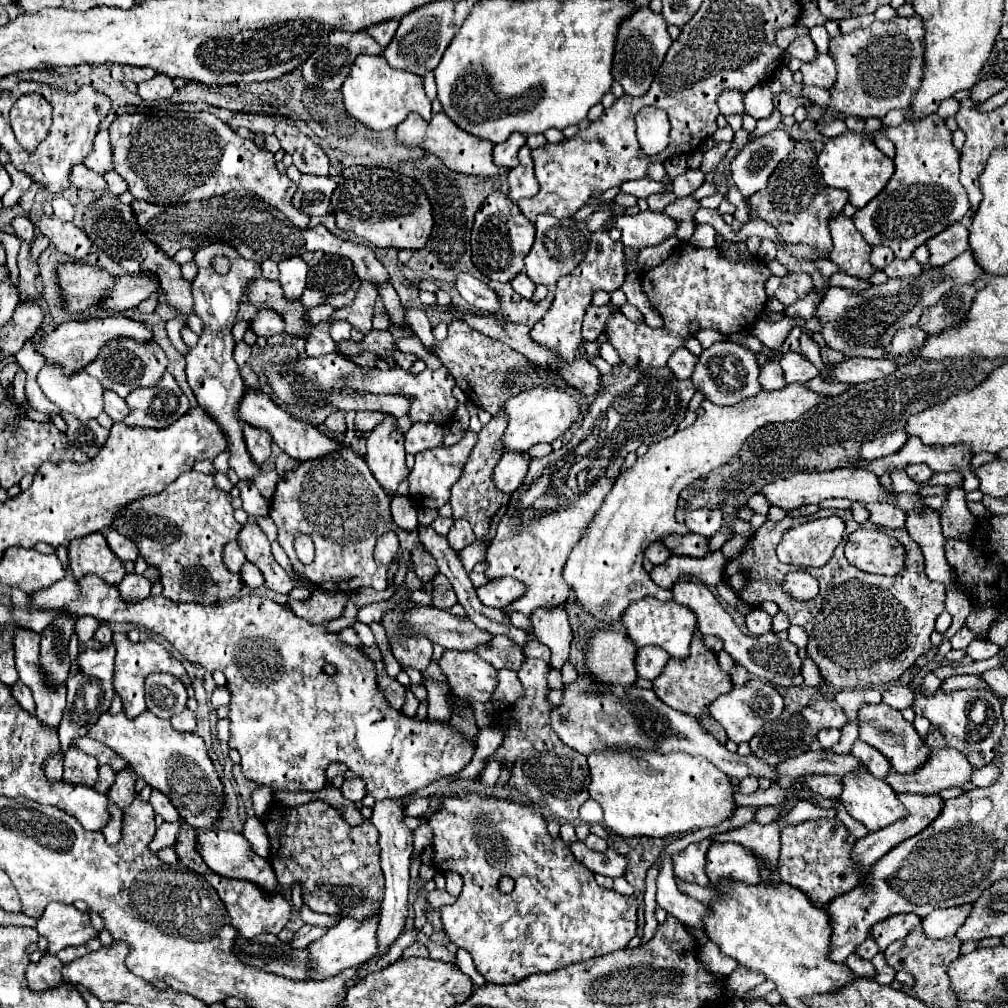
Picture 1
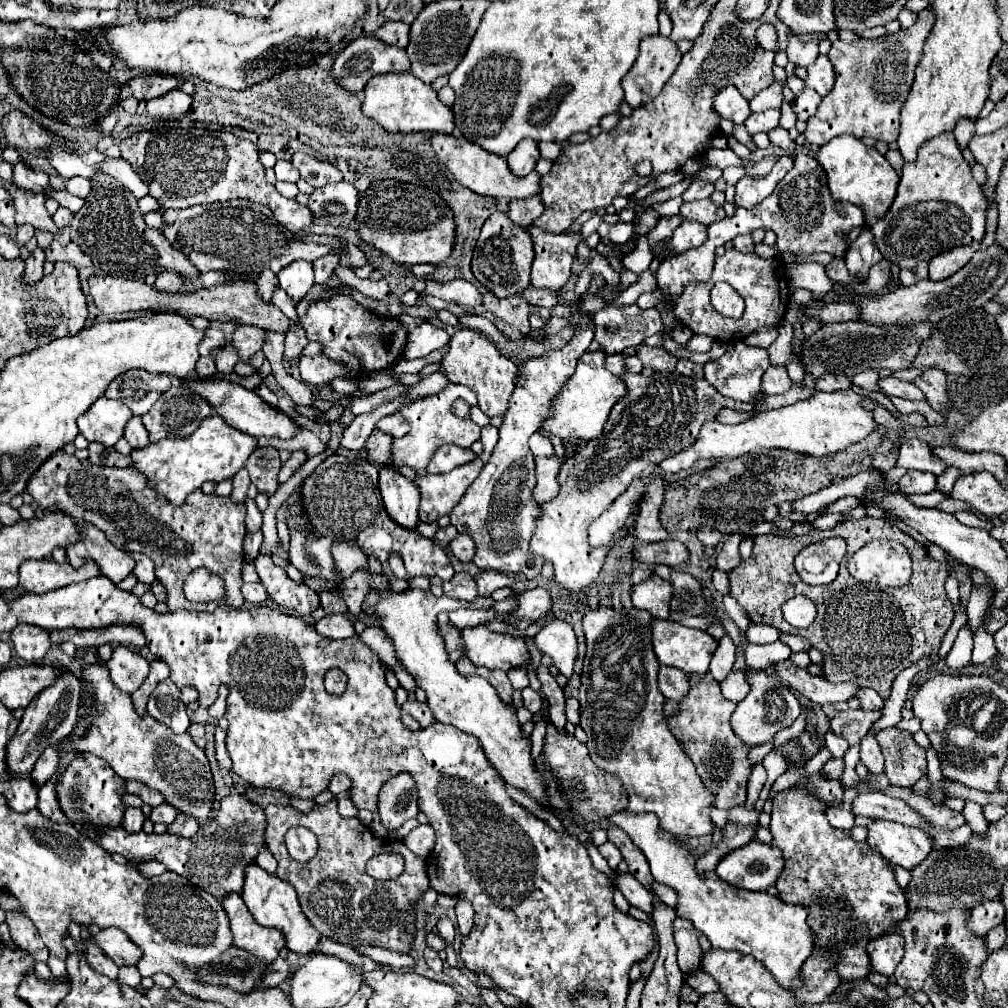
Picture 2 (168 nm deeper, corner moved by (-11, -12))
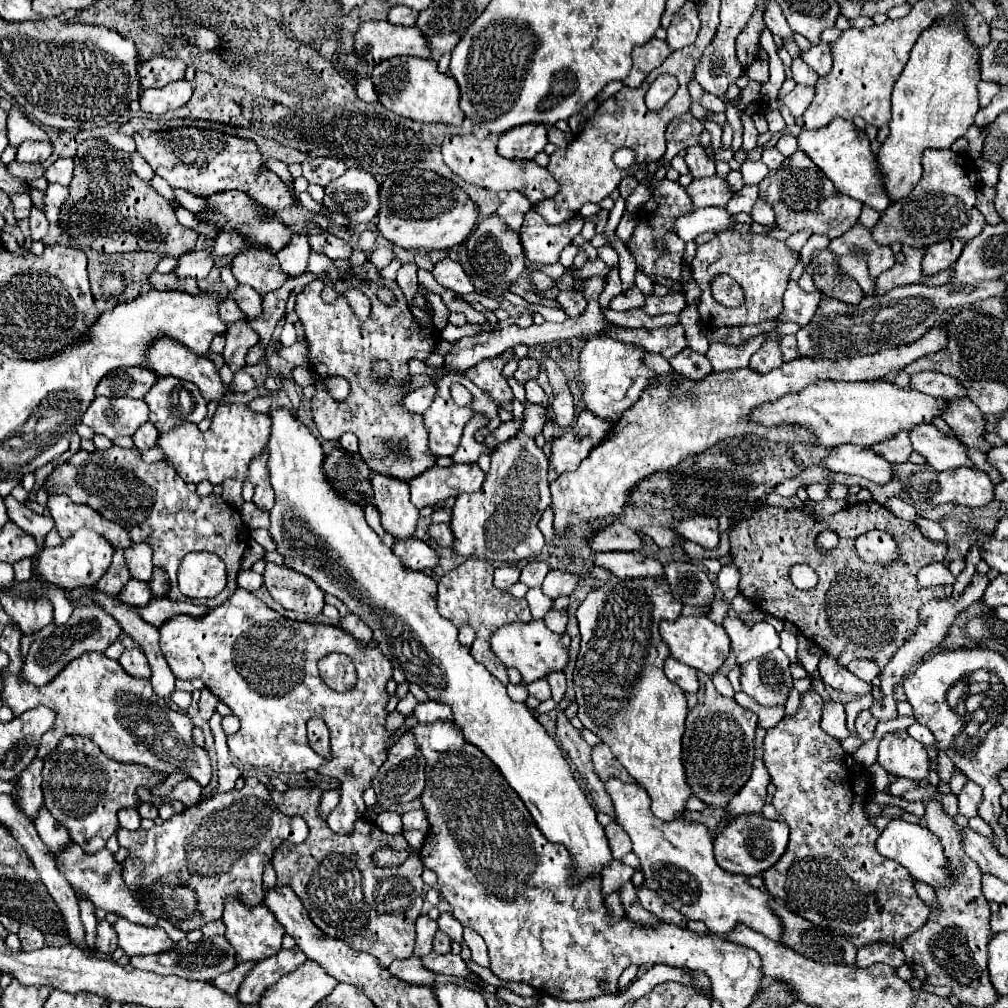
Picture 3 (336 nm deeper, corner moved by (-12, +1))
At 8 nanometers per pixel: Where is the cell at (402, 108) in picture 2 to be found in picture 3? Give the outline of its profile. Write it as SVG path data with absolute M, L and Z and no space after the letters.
M392 57L382 61L372 71L372 81L380 103L394 111L396 115L422 121L422 123L444 123L444 125L462 125L464 113L458 107L460 89L454 77L448 77L438 71L438 63L432 59L420 57Z

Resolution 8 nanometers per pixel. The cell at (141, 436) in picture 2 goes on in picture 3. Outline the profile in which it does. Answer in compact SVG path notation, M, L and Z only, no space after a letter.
M144 423L144 427L140 427L140 431L136 431L136 435L132 437L134 439L134 445L140 449L140 451L146 451L150 447L156 447L158 443L158 429L152 427L152 423Z

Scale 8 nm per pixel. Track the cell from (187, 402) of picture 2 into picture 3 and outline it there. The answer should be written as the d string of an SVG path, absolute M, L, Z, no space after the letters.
M156 379L156 385L146 393L144 401L150 407L150 423L160 429L160 433L170 431L182 423L200 423L206 417L206 399L196 391L194 383L184 383L182 379Z

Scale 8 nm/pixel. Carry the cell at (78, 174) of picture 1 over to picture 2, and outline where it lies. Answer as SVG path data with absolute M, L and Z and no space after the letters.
M75 176L75 178L69 178L67 180L67 192L71 192L71 194L75 194L75 196L81 196L81 198L87 198L89 194L91 194L91 180L89 178L79 178L79 176Z

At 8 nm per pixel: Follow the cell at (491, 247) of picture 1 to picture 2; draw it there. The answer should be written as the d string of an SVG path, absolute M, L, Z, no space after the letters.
M493 212L493 216L481 228L471 270L487 290L491 290L495 296L507 298L523 292L531 284L533 258L535 258L535 250L529 232L523 226L515 224L507 212Z

